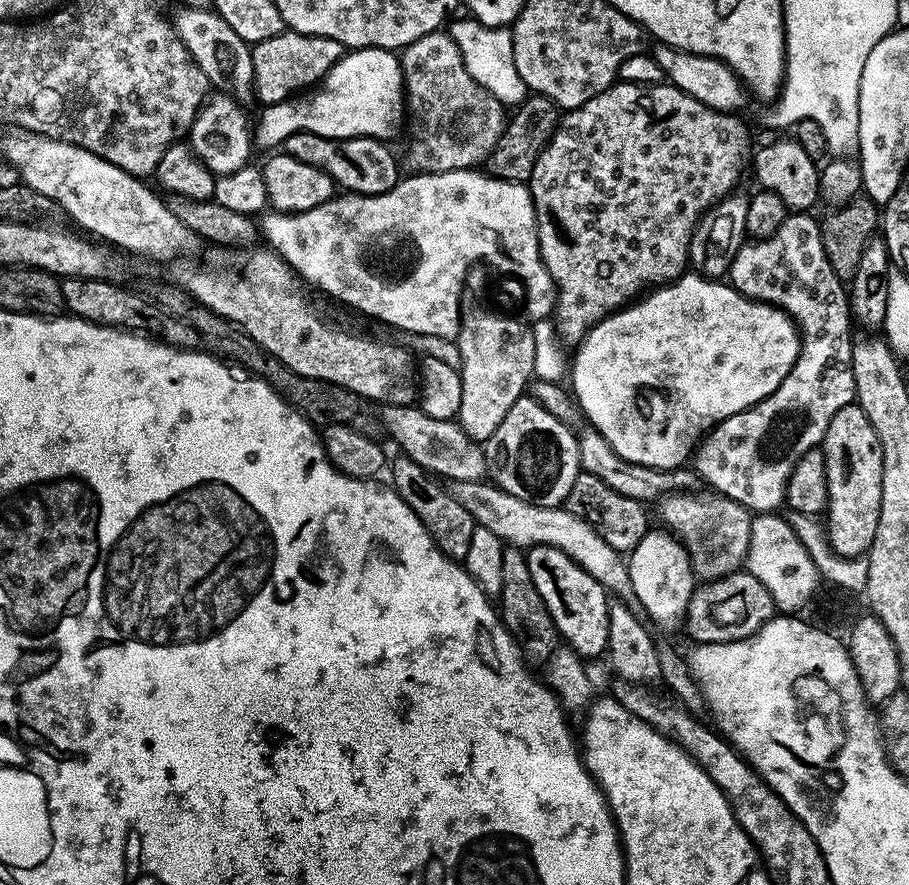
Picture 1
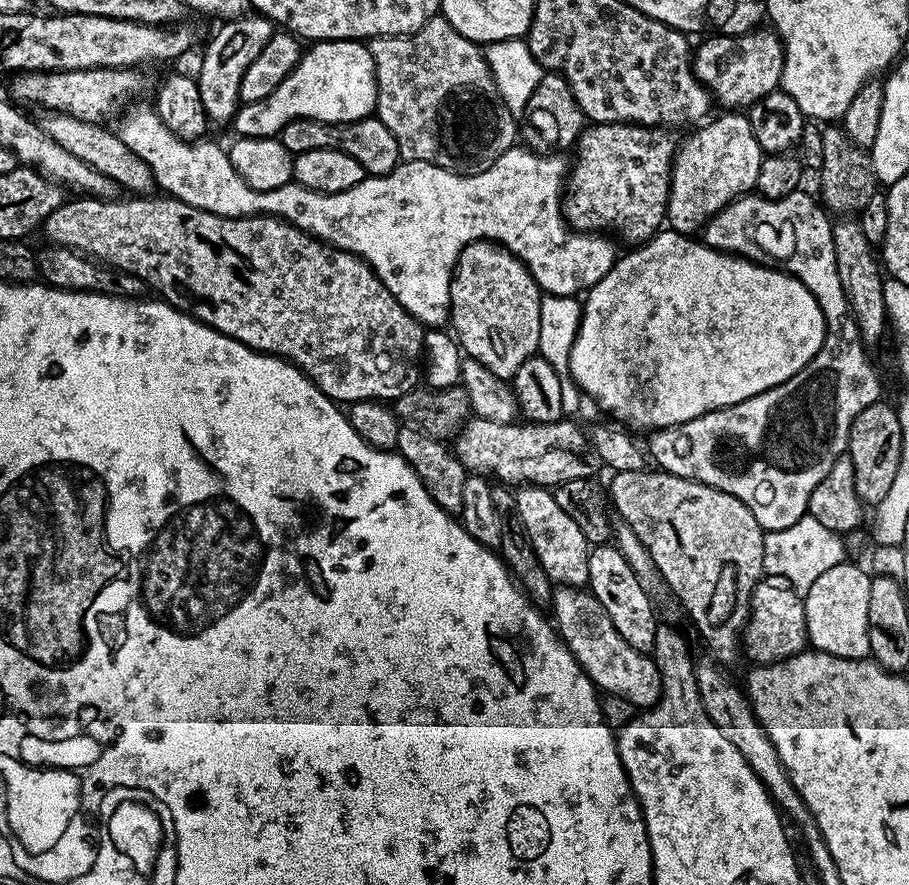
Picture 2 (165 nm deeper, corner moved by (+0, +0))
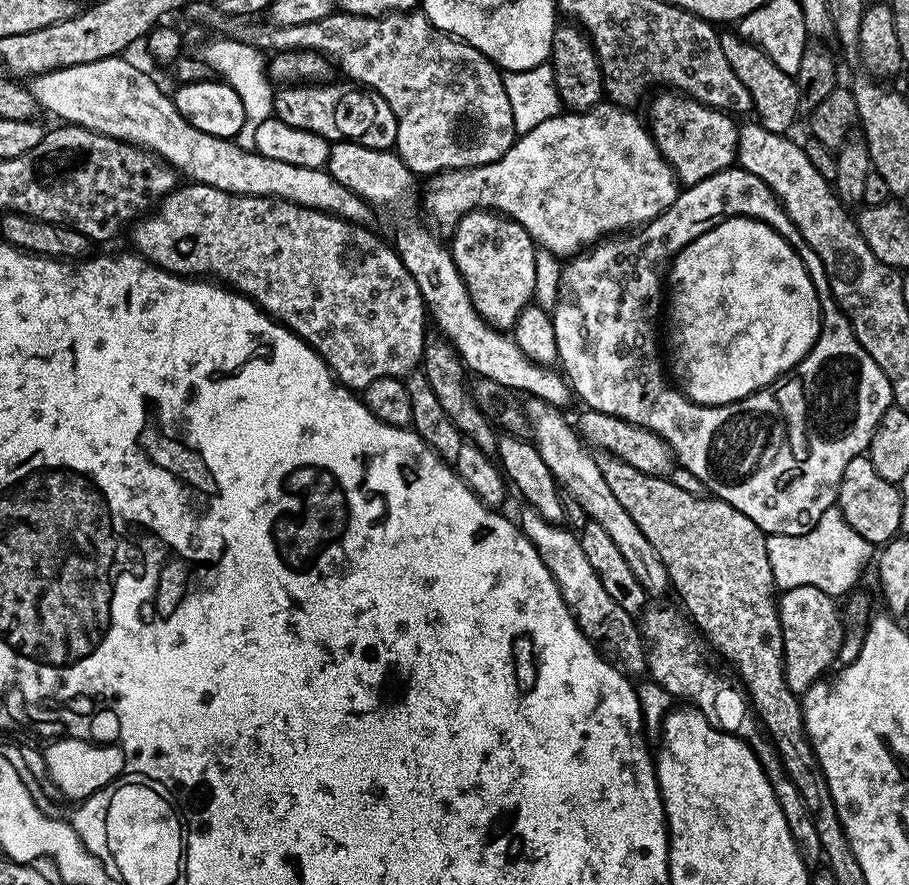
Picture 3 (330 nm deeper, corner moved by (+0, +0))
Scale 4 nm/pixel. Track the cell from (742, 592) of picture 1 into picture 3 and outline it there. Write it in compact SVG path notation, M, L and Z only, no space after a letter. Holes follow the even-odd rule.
M798 586L779 593L784 677L786 686L790 686L792 692L803 694L815 680L821 679L837 663L846 627L844 628L841 609L836 609L836 604L837 601L833 597L814 586Z

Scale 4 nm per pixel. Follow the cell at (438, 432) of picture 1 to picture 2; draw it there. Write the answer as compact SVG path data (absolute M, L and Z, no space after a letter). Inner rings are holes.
M472 418L456 432L454 451L469 473L491 478L505 486L540 485L552 490L571 479L595 477L595 472L601 471L602 463L589 433L583 432L576 423L572 418L549 424L503 424Z

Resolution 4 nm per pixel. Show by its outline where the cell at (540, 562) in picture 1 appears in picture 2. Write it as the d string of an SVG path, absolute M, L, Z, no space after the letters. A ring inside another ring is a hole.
M521 485L516 491L516 505L527 537L542 568L559 587L585 587L589 578L591 545L586 532L556 502L553 493L540 485Z

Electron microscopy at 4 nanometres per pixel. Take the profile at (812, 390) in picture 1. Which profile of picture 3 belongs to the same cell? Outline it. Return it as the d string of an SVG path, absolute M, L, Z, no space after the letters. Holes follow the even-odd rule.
M739 166L687 185L676 201L648 224L627 234L613 234L571 257L560 269L558 298L550 313L557 339L559 367L571 384L575 399L581 400L585 409L614 414L658 434L672 447L675 463L690 470L690 474L702 481L715 499L725 500L734 506L734 510L742 510L742 514L768 536L797 536L809 532L824 511L836 504L836 488L842 482L842 470L846 470L850 458L869 451L871 436L882 414L893 407L892 387L886 374L882 374L882 366L866 354L847 322L832 324L834 301L822 258L818 258L808 244L799 245L800 257L810 274L810 282L814 282L820 303L820 333L812 353L797 368L745 400L715 406L696 404L679 387L668 385L660 377L662 340L656 337L656 331L662 328L662 297L673 256L694 242L694 238L706 234L706 230L714 230L714 226L732 216L759 217L764 214L760 212L767 210L768 200L772 199L773 194L766 182L754 178L754 174Z

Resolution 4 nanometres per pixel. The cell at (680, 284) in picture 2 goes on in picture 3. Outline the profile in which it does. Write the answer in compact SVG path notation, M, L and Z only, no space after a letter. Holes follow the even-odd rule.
M732 216L728 220L722 221L718 226L714 226L714 230L706 230L706 234L702 234L698 238L694 238L694 242L690 242L677 256L673 256L672 263L668 265L668 275L666 277L666 332L668 328L668 340L666 336L666 360L672 363L672 372L676 375L675 383L678 385L681 392L688 399L693 400L696 404L707 404L715 406L717 404L732 404L736 400L745 400L750 394L754 394L758 389L766 387L768 384L773 384L775 380L785 376L787 372L797 368L803 360L812 353L814 342L820 333L820 303L818 302L818 294L814 290L814 282L810 282L810 274L806 270L806 266L802 262L799 251L795 247L791 248L788 245L788 240L780 232L775 232L768 224L763 224L763 219L753 218L751 216Z

